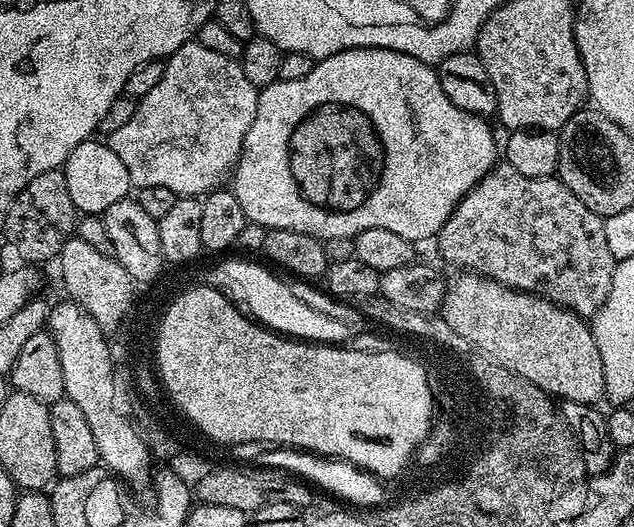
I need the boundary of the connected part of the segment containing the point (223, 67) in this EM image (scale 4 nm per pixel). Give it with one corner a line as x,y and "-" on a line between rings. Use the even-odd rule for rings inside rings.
192,39
166,58
161,83
157,83
149,95
138,98
133,119
109,135
109,144
113,153
125,163
136,190
167,187
179,197
206,195
220,188
224,184
223,176
234,170
243,152
245,135
249,127
253,127
258,98
259,89
246,79
236,58
217,55
217,51
209,51
209,47
201,47
198,39

